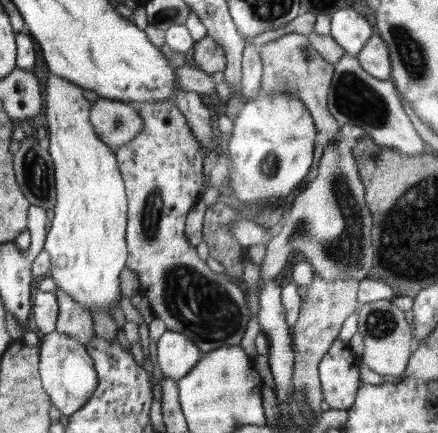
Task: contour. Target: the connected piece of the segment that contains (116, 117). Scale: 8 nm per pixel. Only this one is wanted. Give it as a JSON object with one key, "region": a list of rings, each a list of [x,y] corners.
{"region":[[[101,97],[91,104],[89,117],[97,137],[113,151],[131,142],[143,125],[137,109],[129,103]]]}

